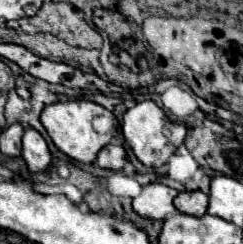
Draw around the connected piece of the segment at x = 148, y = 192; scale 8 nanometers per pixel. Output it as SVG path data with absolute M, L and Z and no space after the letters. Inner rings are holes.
M147 184L143 186L143 192L133 200L133 210L141 218L165 220L167 216L177 212L173 206L175 196L177 196L177 190L165 184Z

